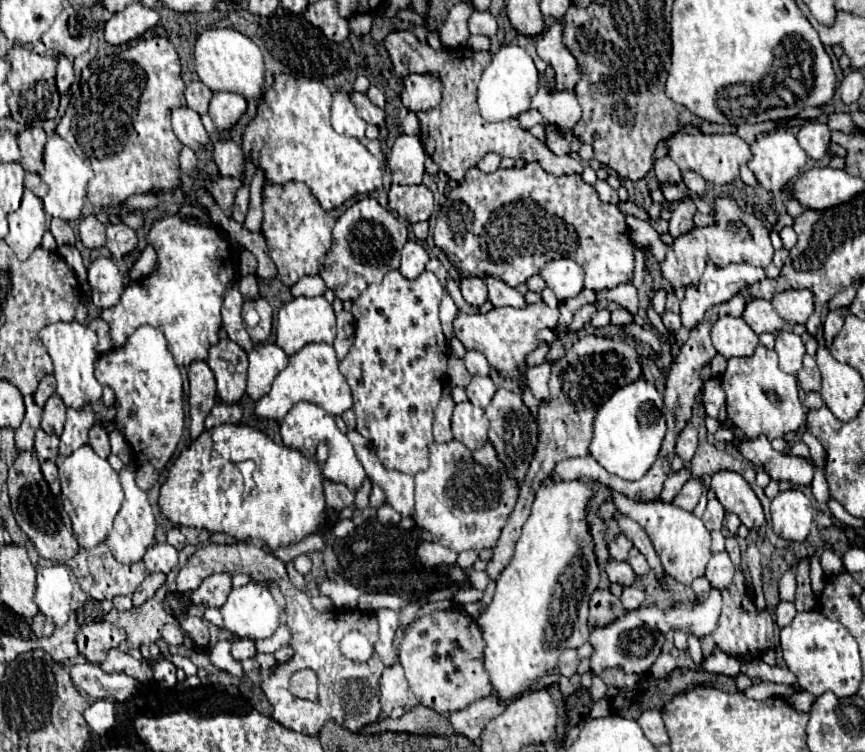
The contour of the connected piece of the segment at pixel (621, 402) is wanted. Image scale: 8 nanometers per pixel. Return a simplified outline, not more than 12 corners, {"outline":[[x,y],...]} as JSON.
{"outline":[[643,378],[597,412],[589,454],[623,480],[653,466],[667,424]]}

